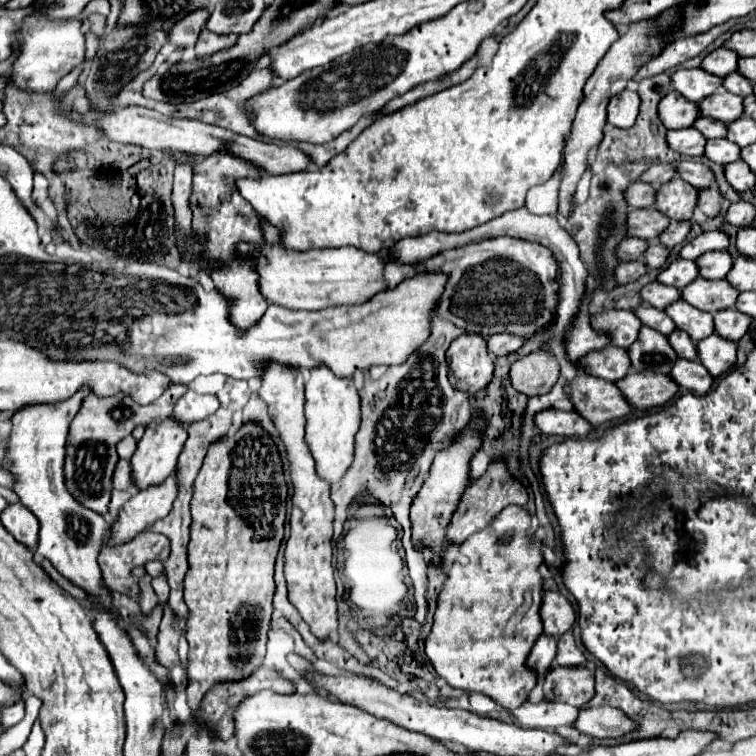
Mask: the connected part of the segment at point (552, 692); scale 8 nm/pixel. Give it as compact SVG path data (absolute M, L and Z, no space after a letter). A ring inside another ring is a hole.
M552 666L542 686L546 700L582 708L594 696L594 672L586 666Z

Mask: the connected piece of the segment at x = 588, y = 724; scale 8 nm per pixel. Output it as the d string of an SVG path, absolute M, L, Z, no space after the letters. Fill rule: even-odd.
M614 706L582 708L574 726L592 738L620 738L638 728L634 720Z

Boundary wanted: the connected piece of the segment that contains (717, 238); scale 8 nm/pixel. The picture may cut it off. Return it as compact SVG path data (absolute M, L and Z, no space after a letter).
M720 230L702 232L700 236L696 236L692 242L688 242L680 250L680 258L696 260L698 256L702 256L708 250L726 250L726 248L728 248L728 236L724 232L720 232Z

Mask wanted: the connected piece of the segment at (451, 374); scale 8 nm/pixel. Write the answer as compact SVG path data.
M462 334L448 348L448 368L448 380L456 390L478 394L490 384L494 362L478 334Z

